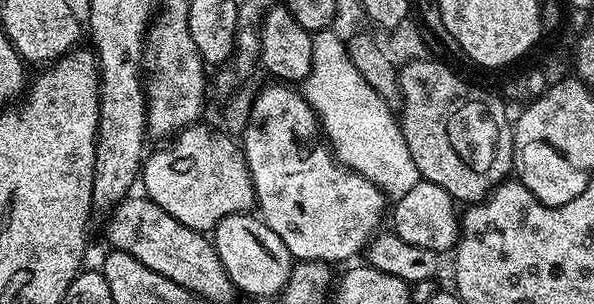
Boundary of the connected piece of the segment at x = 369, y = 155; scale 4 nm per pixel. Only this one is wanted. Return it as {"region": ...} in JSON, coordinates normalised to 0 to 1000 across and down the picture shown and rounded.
{"region":[[[525,109],[527,174],[510,266],[510,313],[532,368],[545,457],[571,536],[623,592],[650,648],[670,651],[710,592],[699,520],[685,493],[663,359],[604,243],[586,188],[582,135],[564,109]]]}

